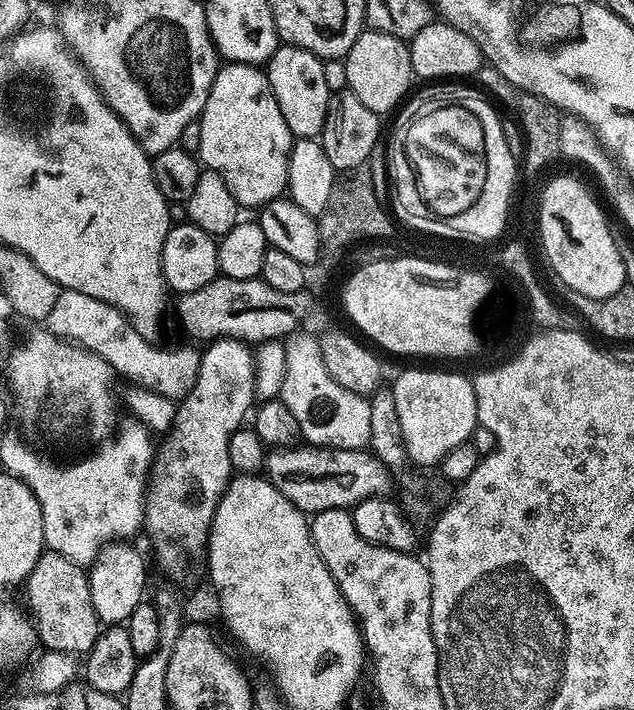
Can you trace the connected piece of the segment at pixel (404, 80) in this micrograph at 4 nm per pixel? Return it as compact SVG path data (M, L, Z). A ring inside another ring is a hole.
M371 30L361 32L354 46L350 46L347 56L343 57L343 61L346 66L347 91L358 94L358 99L364 105L370 106L370 110L381 114L395 113L405 97L413 91L411 88L414 73L410 47L405 41L390 34Z

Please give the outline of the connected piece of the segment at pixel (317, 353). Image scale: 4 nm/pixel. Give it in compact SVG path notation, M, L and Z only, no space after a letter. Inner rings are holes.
M297 330L283 341L286 378L279 399L290 406L290 414L298 418L301 437L307 443L321 448L364 448L370 438L369 401L338 386L338 382L330 378L330 370L326 370L326 362L322 362L319 339L304 331Z

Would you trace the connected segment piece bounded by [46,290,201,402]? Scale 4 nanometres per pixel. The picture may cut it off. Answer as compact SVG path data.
M78 290L61 291L46 319L46 328L61 340L79 345L100 356L109 364L113 373L122 372L126 376L136 378L137 383L147 388L155 388L162 395L169 396L173 402L187 395L200 369L199 351L195 352L192 348L176 348L171 352L168 348L155 348L157 345L138 334L132 321L115 304L90 298L90 294L78 294Z

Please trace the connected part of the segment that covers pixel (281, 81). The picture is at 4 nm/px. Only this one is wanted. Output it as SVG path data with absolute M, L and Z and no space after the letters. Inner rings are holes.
M281 43L266 62L266 71L278 110L282 110L282 118L286 118L286 126L292 131L293 137L317 139L322 126L326 126L326 106L333 94L326 86L324 61L310 54L310 50L302 50L302 46Z

